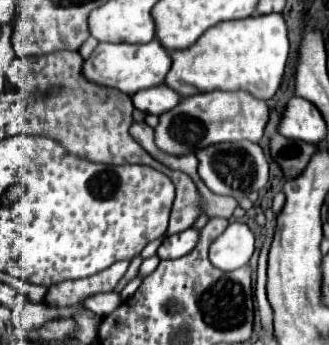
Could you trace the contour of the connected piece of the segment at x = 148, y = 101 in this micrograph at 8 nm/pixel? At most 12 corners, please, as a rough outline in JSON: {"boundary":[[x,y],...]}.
{"boundary":[[167,84],[133,96],[137,110],[161,116],[181,102]]}

